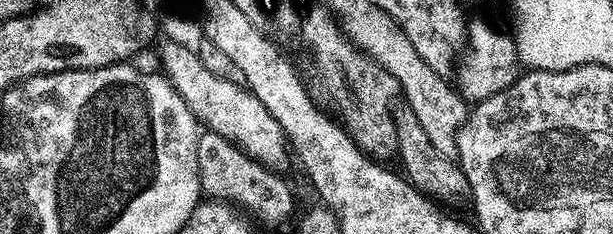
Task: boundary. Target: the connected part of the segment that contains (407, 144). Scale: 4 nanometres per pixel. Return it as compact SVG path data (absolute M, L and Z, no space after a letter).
M401 103L396 106L393 113L395 129L397 131L396 156L401 157L400 168L404 176L426 197L440 203L442 206L465 205L468 206L473 199L471 183L467 183L467 175L461 170L460 164L452 157L444 157L435 147L431 147L431 139L423 131L419 119L415 119L415 111Z

